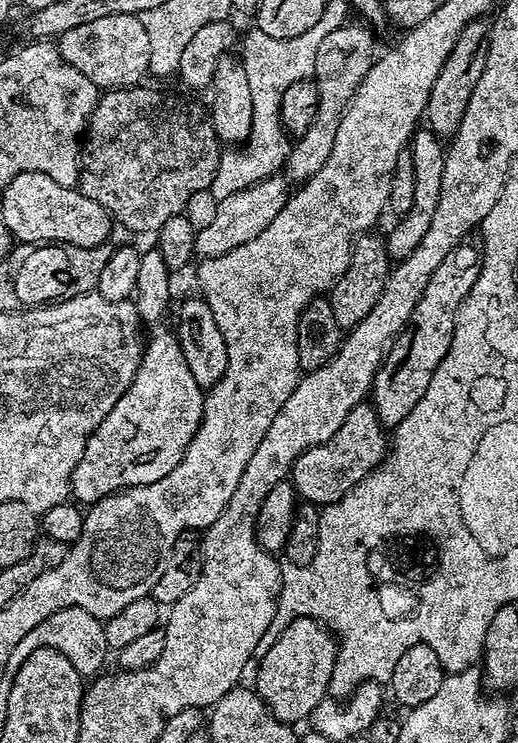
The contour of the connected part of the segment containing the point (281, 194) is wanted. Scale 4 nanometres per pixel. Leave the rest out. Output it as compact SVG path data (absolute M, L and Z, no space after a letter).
M283 175L267 176L262 182L238 194L230 194L230 198L222 198L218 214L214 214L214 222L196 233L196 256L221 256L234 250L234 246L242 246L242 242L250 242L250 238L258 238L258 234L262 234L262 230L266 230L266 226L278 218L282 206L287 202L290 195L287 183L289 181Z

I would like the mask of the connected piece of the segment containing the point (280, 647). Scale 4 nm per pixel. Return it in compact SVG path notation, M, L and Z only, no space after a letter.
M303 616L292 620L278 634L274 646L266 650L264 656L259 657L260 669L256 672L256 684L254 690L266 702L266 706L284 724L299 725L299 720L307 721L315 706L329 695L334 666L336 665L336 654L338 651L338 640L333 633L318 620L311 620Z

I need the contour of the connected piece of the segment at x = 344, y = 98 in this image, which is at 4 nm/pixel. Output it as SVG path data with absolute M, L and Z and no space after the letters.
M349 22L342 25L338 30L334 30L334 34L326 34L326 38L322 38L318 45L314 73L318 86L318 115L314 122L310 122L310 130L306 130L306 134L299 136L293 143L292 152L288 155L286 172L293 181L306 181L318 174L318 170L322 170L326 158L330 158L334 137L338 135L338 122L342 122L362 78L366 78L370 66L374 63L378 49L376 40L372 37L373 29L367 23L359 23Z

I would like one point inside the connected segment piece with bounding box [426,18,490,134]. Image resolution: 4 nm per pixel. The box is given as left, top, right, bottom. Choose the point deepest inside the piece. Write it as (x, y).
(449, 97)

